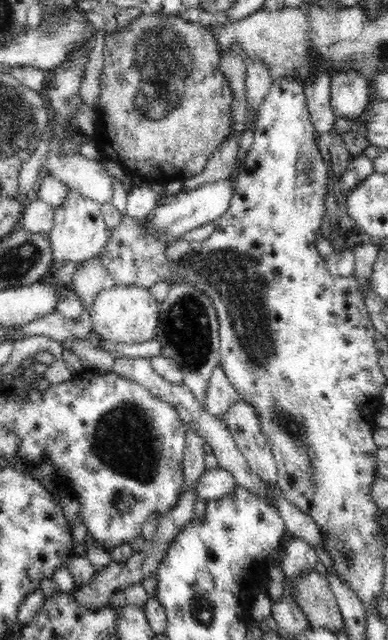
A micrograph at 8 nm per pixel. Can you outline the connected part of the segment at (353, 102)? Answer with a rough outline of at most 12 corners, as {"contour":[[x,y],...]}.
{"contour":[[357,69],[333,73],[331,108],[355,122],[369,80]]}

